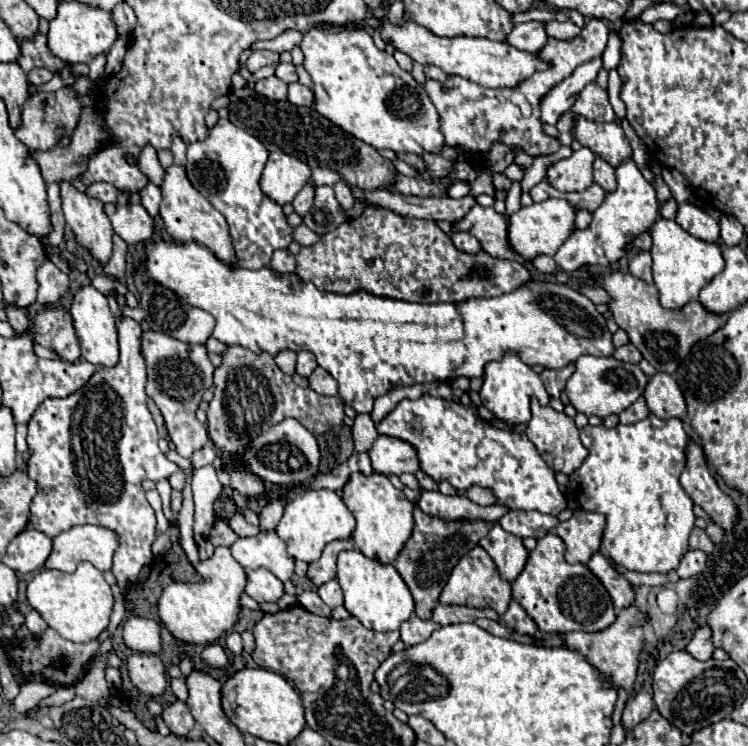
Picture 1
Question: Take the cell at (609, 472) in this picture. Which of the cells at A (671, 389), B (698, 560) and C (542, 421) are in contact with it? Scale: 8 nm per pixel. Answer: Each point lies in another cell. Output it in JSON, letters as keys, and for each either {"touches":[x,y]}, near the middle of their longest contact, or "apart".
{"A":{"touches":[666,418]},"B":{"touches":[682,558]},"C":{"touches":[584,458]}}

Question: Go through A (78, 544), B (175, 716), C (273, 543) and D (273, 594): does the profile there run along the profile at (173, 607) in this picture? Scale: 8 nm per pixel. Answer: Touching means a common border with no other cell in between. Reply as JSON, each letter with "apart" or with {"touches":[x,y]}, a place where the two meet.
{"A":"apart","B":"apart","C":{"touches":[236,559]},"D":{"touches":[245,581]}}

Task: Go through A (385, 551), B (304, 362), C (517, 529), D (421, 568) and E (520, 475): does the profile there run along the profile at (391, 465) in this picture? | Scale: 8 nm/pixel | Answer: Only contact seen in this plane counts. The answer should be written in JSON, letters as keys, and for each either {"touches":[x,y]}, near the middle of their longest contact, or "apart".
{"A":{"touches":[381,474]},"B":"apart","C":"apart","D":"apart","E":{"touches":[408,443]}}

